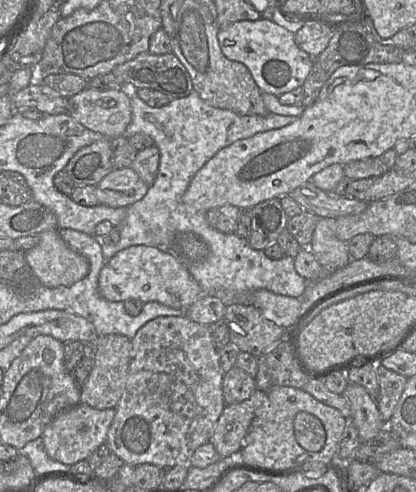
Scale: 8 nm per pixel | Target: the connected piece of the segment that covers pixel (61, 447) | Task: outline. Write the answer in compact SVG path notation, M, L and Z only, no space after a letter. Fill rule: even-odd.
M81 403L60 412L43 430L41 437L45 452L51 459L69 466L86 460L98 447L106 443L115 413L114 408L98 410Z

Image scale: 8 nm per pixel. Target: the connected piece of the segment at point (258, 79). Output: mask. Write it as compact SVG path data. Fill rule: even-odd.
M268 19L238 21L218 32L222 53L232 61L244 64L262 92L280 96L302 87L310 74L314 58L300 49L295 34Z

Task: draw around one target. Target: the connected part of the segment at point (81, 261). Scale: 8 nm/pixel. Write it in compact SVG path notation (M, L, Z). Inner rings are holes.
M56 229L41 232L38 235L37 244L25 252L25 259L35 280L48 288L71 286L85 278L89 273L88 260L71 249Z

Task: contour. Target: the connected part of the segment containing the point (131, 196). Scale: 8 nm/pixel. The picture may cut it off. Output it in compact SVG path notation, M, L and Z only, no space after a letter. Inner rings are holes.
M131 167L112 170L96 187L101 205L111 208L129 207L149 190Z

